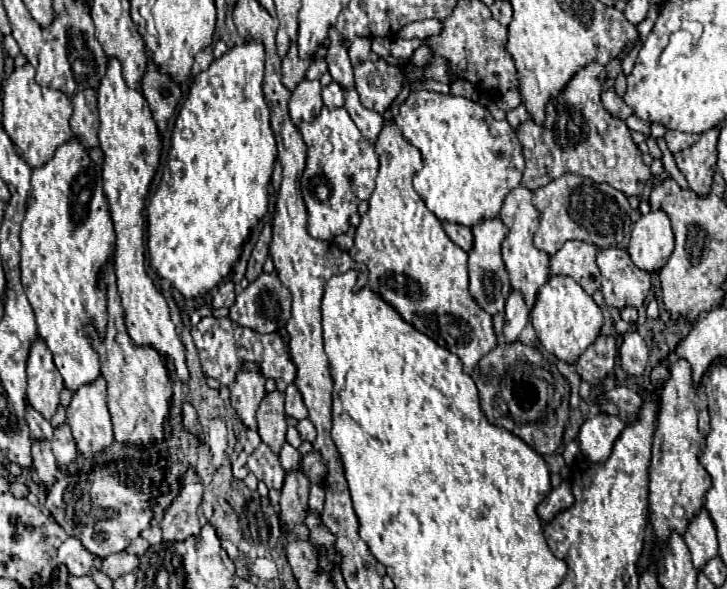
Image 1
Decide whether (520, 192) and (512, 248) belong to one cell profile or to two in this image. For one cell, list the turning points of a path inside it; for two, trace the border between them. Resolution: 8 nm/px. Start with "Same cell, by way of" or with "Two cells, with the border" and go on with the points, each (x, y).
Same cell, by way of (522, 231)

